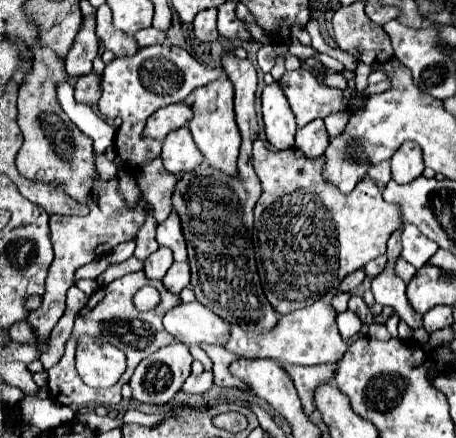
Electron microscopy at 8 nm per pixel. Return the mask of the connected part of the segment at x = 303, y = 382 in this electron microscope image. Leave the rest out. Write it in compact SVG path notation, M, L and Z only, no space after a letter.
M326 364L326 366L284 366L284 368L286 368L286 372L290 374L290 378L296 384L296 390L300 394L304 412L312 414L312 410L314 410L312 394L320 384L324 384L324 382L334 378L336 366L334 364Z

